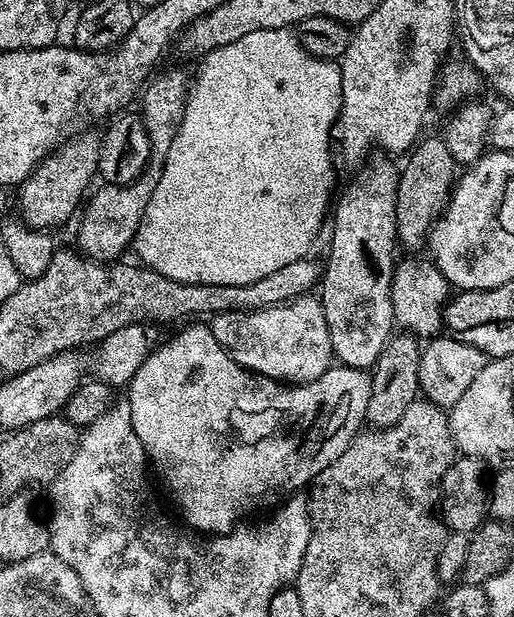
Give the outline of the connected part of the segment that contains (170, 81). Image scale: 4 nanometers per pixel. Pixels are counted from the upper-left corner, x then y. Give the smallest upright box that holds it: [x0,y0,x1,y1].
[77,70,191,263]

